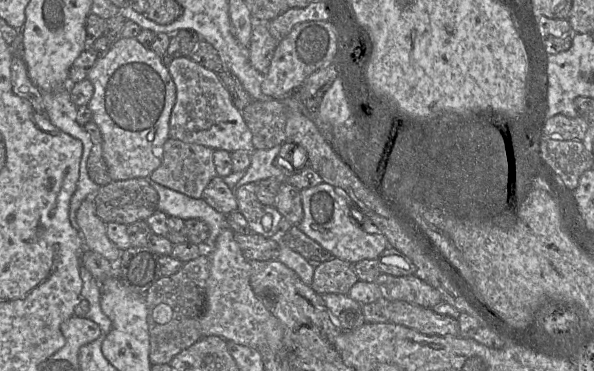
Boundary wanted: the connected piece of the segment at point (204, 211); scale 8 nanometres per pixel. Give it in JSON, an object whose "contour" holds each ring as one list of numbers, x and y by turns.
{"contour":[[152,181,151,184,158,193,159,211,167,216,181,218,184,221,196,218,208,225,209,237,203,250,212,249,220,232,224,228,230,228,226,219,227,215,216,211,203,198,194,199]]}

